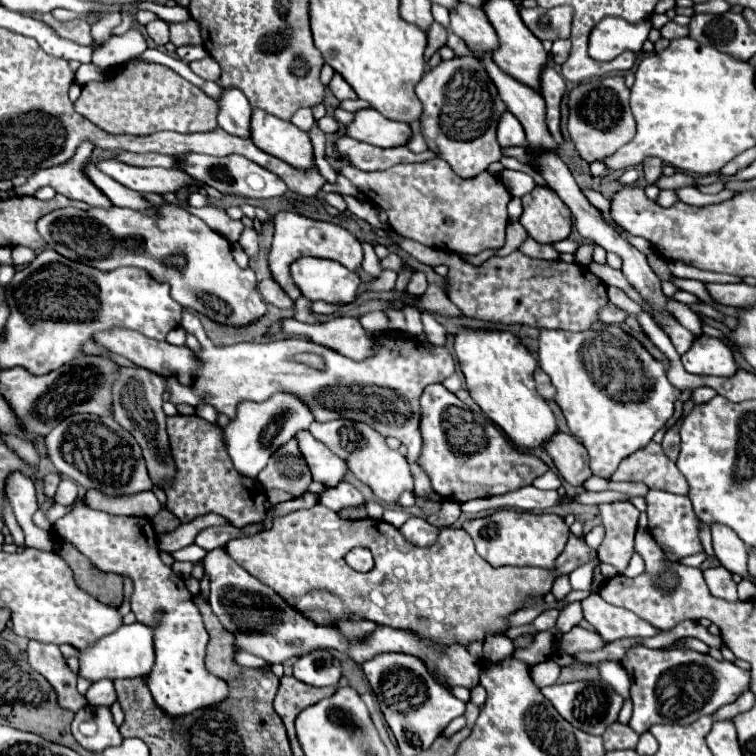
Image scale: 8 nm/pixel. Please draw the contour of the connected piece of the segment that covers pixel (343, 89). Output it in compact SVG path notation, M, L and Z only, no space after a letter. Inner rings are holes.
M334 72L334 76L332 76L332 80L330 80L330 90L332 90L332 94L338 98L338 100L346 100L346 98L356 98L356 92L352 92L352 88L350 88L350 84L348 82L344 82L342 80L342 76L338 74L338 72Z

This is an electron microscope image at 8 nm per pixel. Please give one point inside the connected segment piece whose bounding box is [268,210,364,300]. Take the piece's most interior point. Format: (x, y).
(295, 235)

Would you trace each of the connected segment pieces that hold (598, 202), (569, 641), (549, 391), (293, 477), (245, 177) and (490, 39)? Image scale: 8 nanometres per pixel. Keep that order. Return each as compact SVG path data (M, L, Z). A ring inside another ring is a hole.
M584 188L582 189L582 192L584 192L584 195L588 198L588 200L590 200L590 202L592 202L592 204L602 212L602 215L607 221L614 222L610 216L611 203L608 199L593 189Z
M574 626L570 632L566 632L562 636L562 644L560 648L568 654L576 654L576 652L594 652L594 650L600 650L604 648L608 642L604 638L598 636L598 632L594 630L586 630L582 626Z
M540 368L534 372L534 378L536 378L536 390L538 394L545 400L554 400L556 396L556 388L552 386L552 382L548 380L548 374L544 374Z
M290 440L270 456L268 466L258 474L258 482L264 490L278 488L292 496L302 496L308 492L312 474L304 456L296 448L296 440Z
M190 154L186 158L186 172L200 182L208 182L212 188L216 188L222 194L236 194L244 198L272 198L272 196L282 196L288 190L284 180L280 180L276 174L268 172L266 168L238 154L230 154L230 156Z
M460 4L456 12L450 12L450 20L452 20L452 32L460 36L472 52L476 52L478 56L496 52L498 36L482 8Z

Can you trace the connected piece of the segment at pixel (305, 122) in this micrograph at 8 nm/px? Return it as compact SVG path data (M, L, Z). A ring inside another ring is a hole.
M300 108L294 116L292 116L292 120L290 120L292 124L296 124L298 128L302 128L302 130L310 130L312 128L312 124L314 124L314 116L312 116L312 108Z

